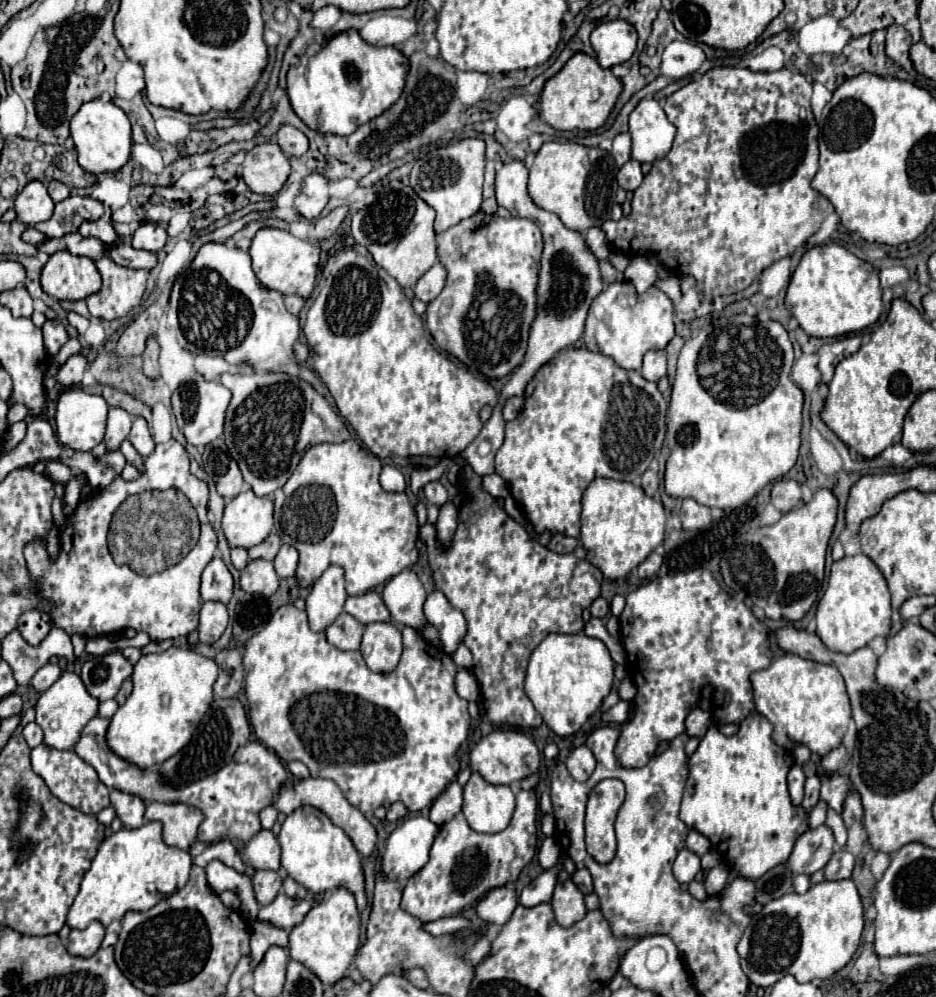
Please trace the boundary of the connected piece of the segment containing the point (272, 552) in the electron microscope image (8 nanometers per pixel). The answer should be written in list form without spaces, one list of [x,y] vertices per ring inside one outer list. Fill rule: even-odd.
[[[271,533],[263,543],[247,549],[249,553],[249,559],[267,559],[267,561],[273,561],[277,551],[281,547],[281,539],[277,537],[277,533]]]

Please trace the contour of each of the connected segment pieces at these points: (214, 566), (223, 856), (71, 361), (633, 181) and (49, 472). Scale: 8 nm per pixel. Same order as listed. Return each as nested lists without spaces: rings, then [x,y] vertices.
[[[215,557],[201,575],[201,599],[203,601],[221,601],[229,603],[233,595],[233,575],[227,565]]]
[[[219,841],[219,843],[215,843],[215,845],[211,845],[211,847],[207,847],[201,855],[197,855],[195,857],[195,865],[199,865],[199,867],[205,867],[205,865],[209,865],[209,861],[213,861],[213,859],[219,859],[219,861],[223,861],[225,865],[229,865],[229,867],[235,867],[235,869],[243,869],[243,863],[241,863],[241,857],[239,857],[239,853],[237,853],[237,849],[233,847],[233,843],[231,841]]]
[[[75,353],[71,355],[65,365],[59,369],[57,373],[57,381],[63,385],[63,387],[71,387],[71,385],[79,385],[81,379],[83,379],[83,373],[85,373],[85,367],[87,367],[87,357],[83,353]]]
[[[629,159],[617,173],[617,181],[619,185],[625,189],[625,191],[631,191],[631,189],[637,189],[643,181],[643,173],[641,173],[641,165],[639,161],[633,161]]]
[[[49,461],[49,463],[47,463],[47,469],[45,469],[45,475],[47,475],[51,481],[67,483],[69,477],[71,477],[71,469],[69,469],[67,465],[63,465],[61,461]]]

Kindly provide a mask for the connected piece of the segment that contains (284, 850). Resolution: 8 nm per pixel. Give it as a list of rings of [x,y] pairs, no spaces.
[[[303,805],[295,809],[283,821],[277,839],[281,845],[281,865],[297,883],[305,885],[305,889],[313,893],[323,893],[331,889],[331,881],[343,881],[345,887],[351,893],[355,893],[359,912],[361,913],[367,907],[368,899],[363,889],[361,855],[357,853],[357,849],[353,847],[345,831],[335,827],[325,813],[321,813],[311,805]]]

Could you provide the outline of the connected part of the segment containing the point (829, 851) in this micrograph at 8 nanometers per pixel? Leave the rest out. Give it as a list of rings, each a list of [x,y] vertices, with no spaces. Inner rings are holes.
[[[819,825],[817,829],[807,829],[795,843],[793,853],[789,857],[789,867],[793,875],[807,873],[813,875],[815,871],[823,869],[833,855],[835,837],[827,825]]]

